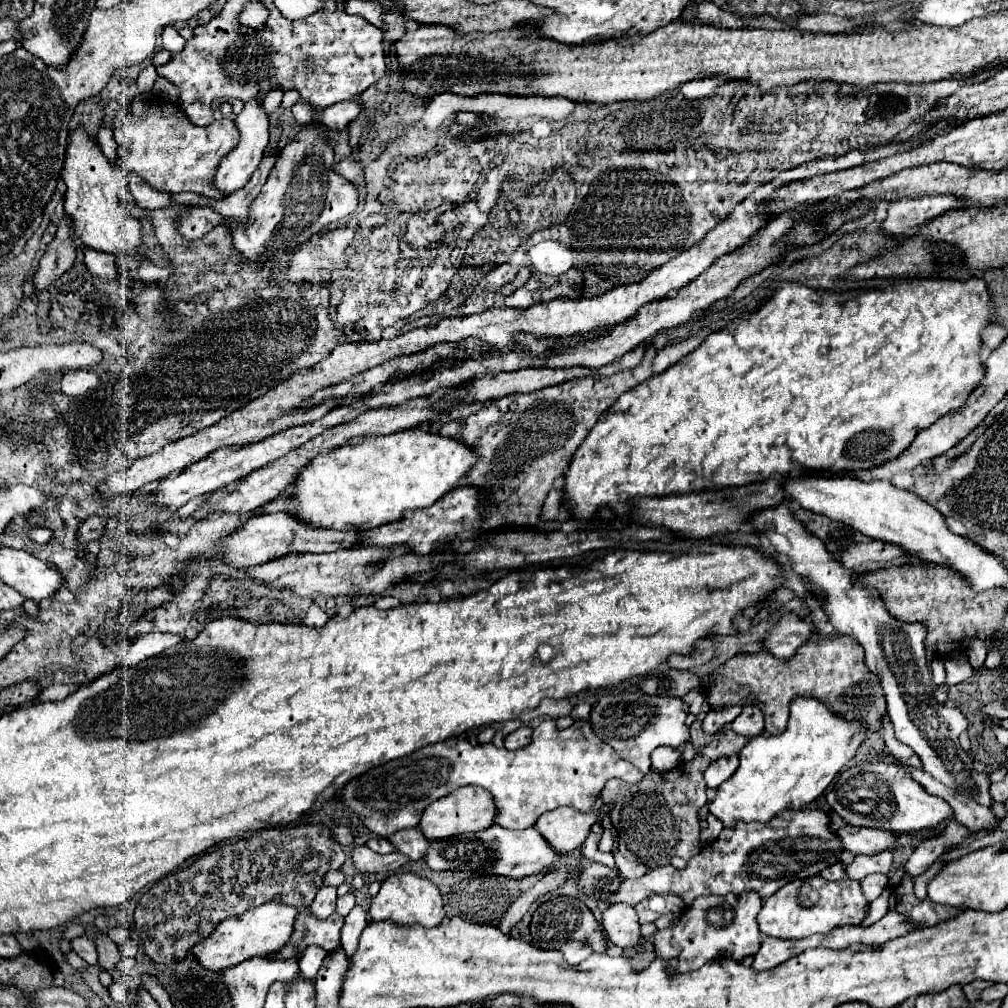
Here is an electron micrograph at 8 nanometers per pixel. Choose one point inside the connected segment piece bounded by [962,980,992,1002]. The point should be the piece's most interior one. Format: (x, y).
(971, 990)

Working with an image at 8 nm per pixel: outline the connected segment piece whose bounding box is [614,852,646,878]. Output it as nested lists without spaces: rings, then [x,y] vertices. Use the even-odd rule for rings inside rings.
[[[618,852],[614,854],[614,858],[616,858],[616,866],[618,866],[622,878],[640,878],[640,876],[646,874],[646,868],[644,868],[644,866],[640,866],[640,864],[636,864],[636,862],[630,862],[630,860],[622,858]]]

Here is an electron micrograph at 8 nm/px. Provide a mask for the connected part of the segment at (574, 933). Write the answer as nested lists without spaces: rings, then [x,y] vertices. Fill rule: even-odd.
[[[554,896],[548,902],[540,904],[532,916],[530,934],[532,934],[532,944],[542,950],[558,950],[564,942],[570,942],[570,940],[586,942],[594,952],[606,952],[608,948],[602,926],[596,922],[592,912],[586,908],[582,900],[576,900],[570,896]]]

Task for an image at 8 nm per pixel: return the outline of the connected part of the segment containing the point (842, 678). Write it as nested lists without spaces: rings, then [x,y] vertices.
[[[846,636],[818,638],[802,644],[792,658],[780,660],[770,652],[736,654],[726,664],[718,666],[712,682],[704,688],[710,708],[720,710],[724,706],[756,704],[764,712],[766,734],[780,734],[788,724],[790,702],[796,696],[812,696],[822,700],[834,714],[846,720],[866,720],[868,728],[880,730],[880,716],[886,714],[886,700],[878,676],[866,670],[864,654],[858,642]]]

